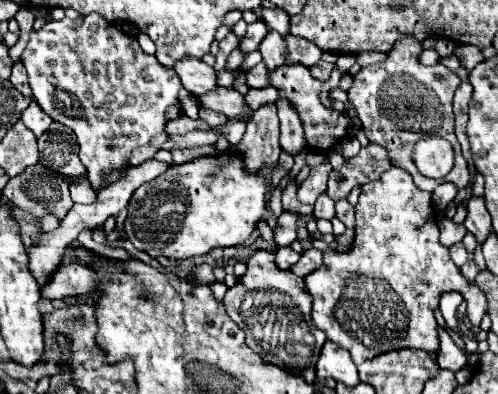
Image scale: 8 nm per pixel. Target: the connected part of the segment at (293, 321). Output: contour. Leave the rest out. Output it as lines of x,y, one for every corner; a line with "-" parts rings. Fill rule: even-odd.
256,250
246,264
248,272
238,278
236,286
228,288
224,296
228,316
244,330
246,344
264,360
270,360
272,364
278,364
282,368
298,368
302,374
314,372
326,336
324,332
314,328
310,320
312,298
304,292
302,278
298,278
290,270
280,270
274,262
274,252
270,250
-
264,326
274,326
272,338
274,342
278,342
274,346
278,346
282,354
264,356

